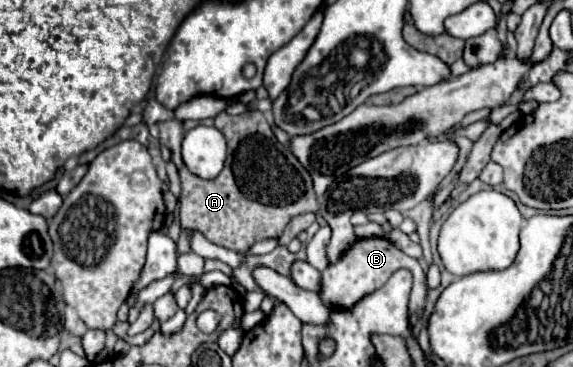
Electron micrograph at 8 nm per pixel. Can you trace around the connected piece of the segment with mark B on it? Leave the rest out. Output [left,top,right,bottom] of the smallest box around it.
[321,237,427,325]

